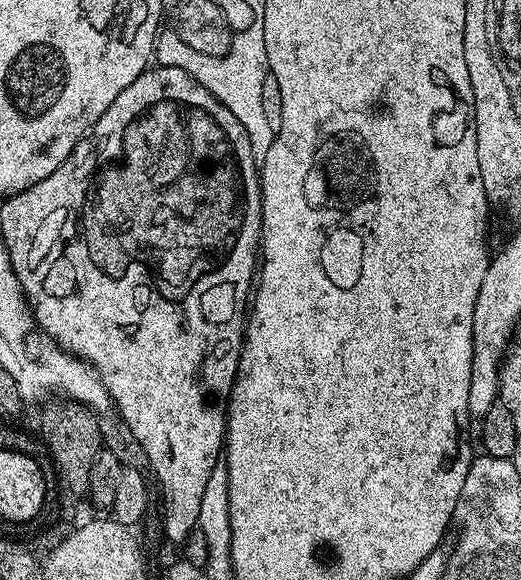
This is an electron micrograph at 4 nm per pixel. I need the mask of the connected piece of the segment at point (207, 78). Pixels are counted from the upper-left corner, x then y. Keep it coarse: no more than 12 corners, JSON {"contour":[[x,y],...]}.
{"contour":[[263,25],[221,58],[177,29],[157,33],[159,66],[182,68],[242,124],[254,157],[276,132],[262,112],[270,78]]}

